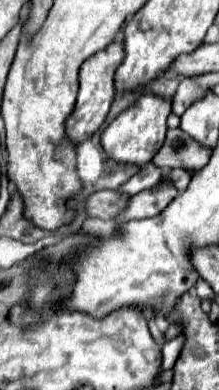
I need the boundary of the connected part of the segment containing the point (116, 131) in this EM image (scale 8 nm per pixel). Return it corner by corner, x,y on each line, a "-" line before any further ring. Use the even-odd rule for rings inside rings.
143,95
139,101
123,111
103,133
101,133
101,147
107,155
109,161
117,165
137,165
143,167
151,163
151,159
157,155
159,147
165,141
165,131
167,131
167,117
171,113
171,105
155,95

